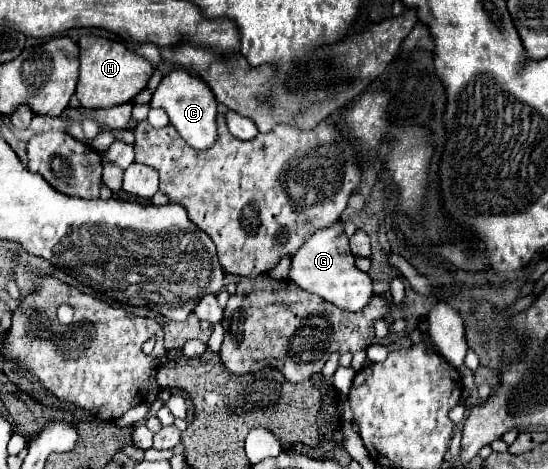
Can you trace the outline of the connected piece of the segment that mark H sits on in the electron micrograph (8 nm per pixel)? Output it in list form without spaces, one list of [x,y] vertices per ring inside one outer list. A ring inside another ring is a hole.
[[[83,36],[81,48],[81,74],[77,82],[77,98],[83,108],[109,108],[133,100],[149,82],[153,66],[143,56],[129,50],[123,42],[105,40],[95,36]]]

